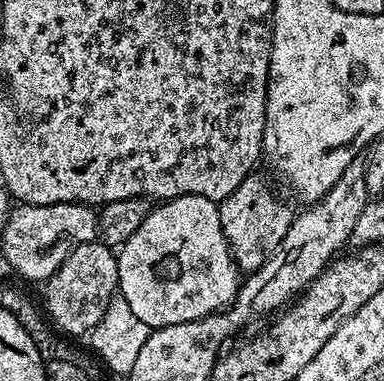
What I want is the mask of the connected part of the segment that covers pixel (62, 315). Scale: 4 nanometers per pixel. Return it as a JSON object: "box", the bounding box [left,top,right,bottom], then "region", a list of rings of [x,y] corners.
{"box":[44,240,118,335],"region":[[[101,240],[80,244],[66,257],[64,264],[60,264],[58,271],[46,279],[44,289],[44,310],[49,321],[63,335],[89,335],[91,330],[104,320],[110,302],[118,294],[118,255]]]}

